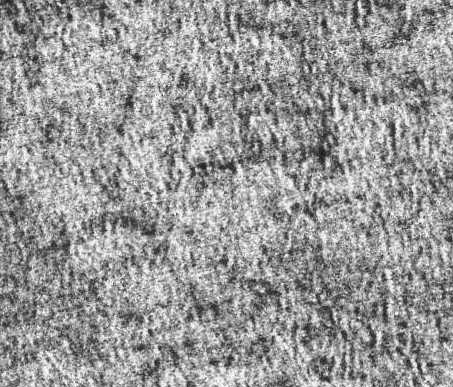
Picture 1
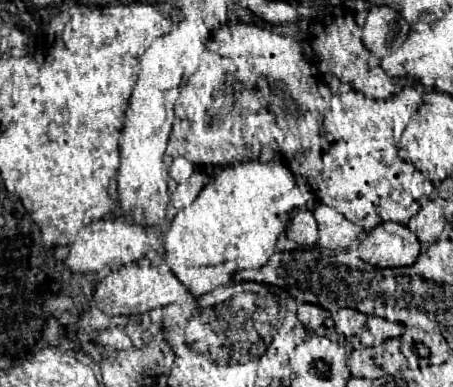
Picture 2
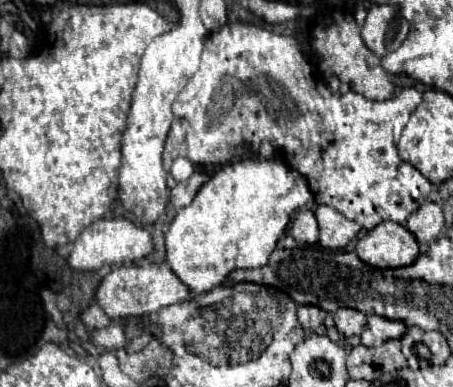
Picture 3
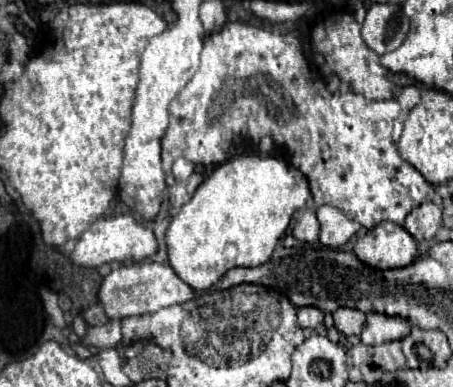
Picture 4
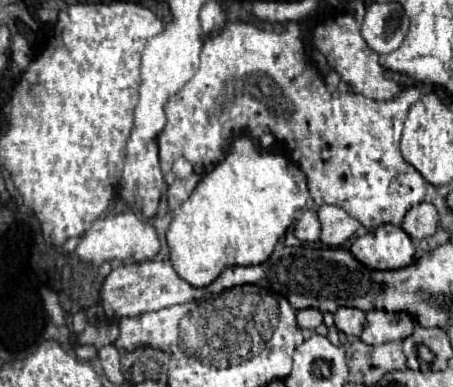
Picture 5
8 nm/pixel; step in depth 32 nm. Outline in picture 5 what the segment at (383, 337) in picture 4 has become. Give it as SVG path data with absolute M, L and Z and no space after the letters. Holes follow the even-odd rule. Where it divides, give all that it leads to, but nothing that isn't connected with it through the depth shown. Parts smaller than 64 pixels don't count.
M370 310L366 312L366 324L358 340L366 346L380 346L392 340L404 340L412 334L416 320L408 312L386 312Z

